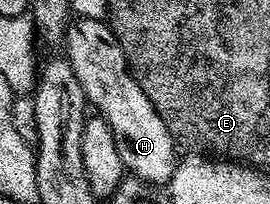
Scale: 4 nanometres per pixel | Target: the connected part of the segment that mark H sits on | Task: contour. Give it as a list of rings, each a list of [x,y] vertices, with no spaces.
[[[87,16],[73,17],[64,29],[62,50],[82,88],[87,105],[91,109],[93,106],[96,109],[93,111],[104,118],[106,124],[110,124],[125,171],[131,177],[149,182],[157,188],[167,187],[178,161],[176,141],[170,136],[166,124],[162,124],[162,116],[158,116],[154,104],[150,104],[146,92],[142,92],[138,80],[128,69],[126,56],[112,37],[112,29],[107,21]]]

